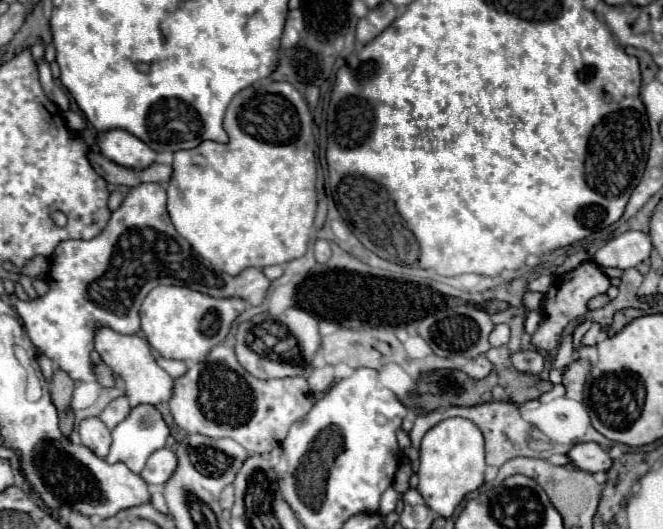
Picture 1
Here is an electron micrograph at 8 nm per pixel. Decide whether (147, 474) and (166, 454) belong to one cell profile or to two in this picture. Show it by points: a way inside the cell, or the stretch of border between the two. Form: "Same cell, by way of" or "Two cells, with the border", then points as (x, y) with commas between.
Same cell, by way of (152, 477)

